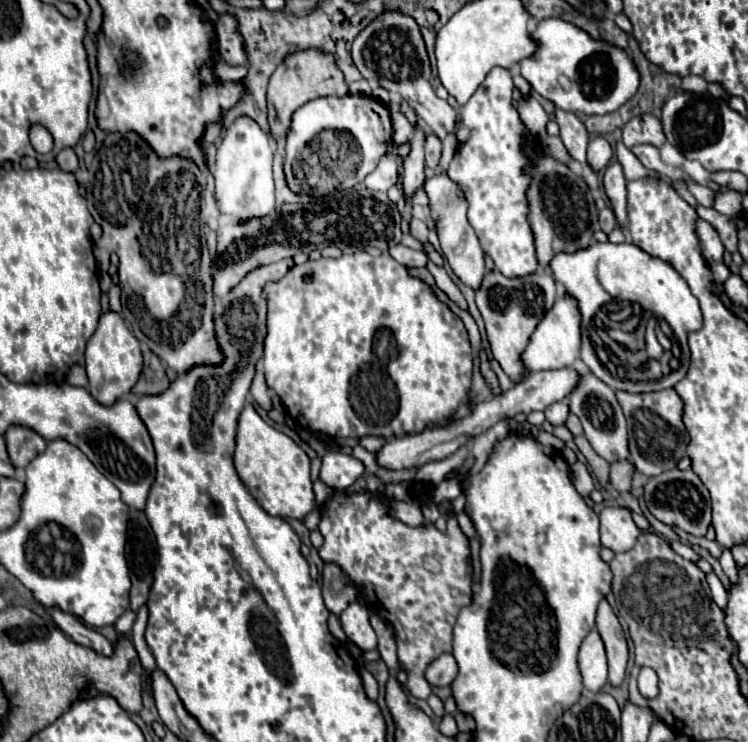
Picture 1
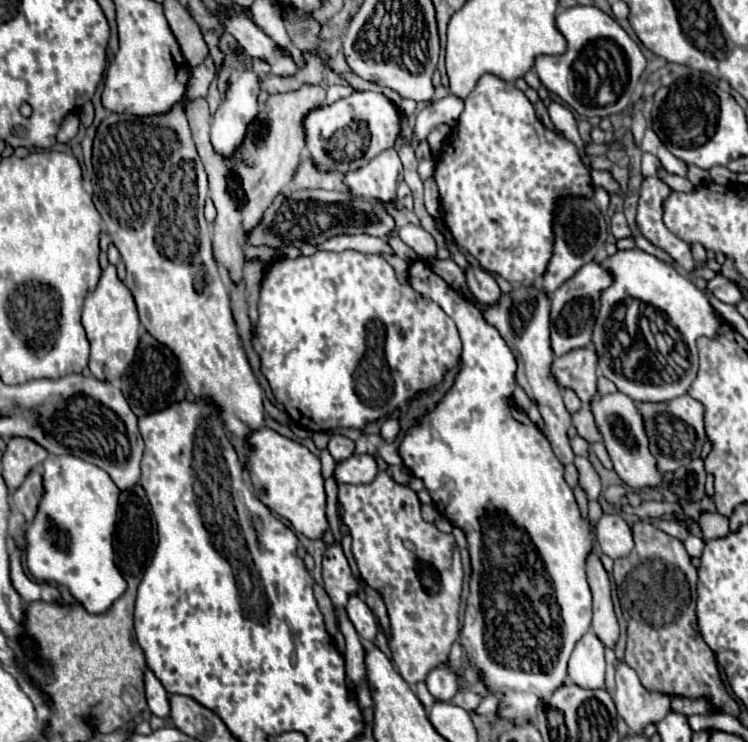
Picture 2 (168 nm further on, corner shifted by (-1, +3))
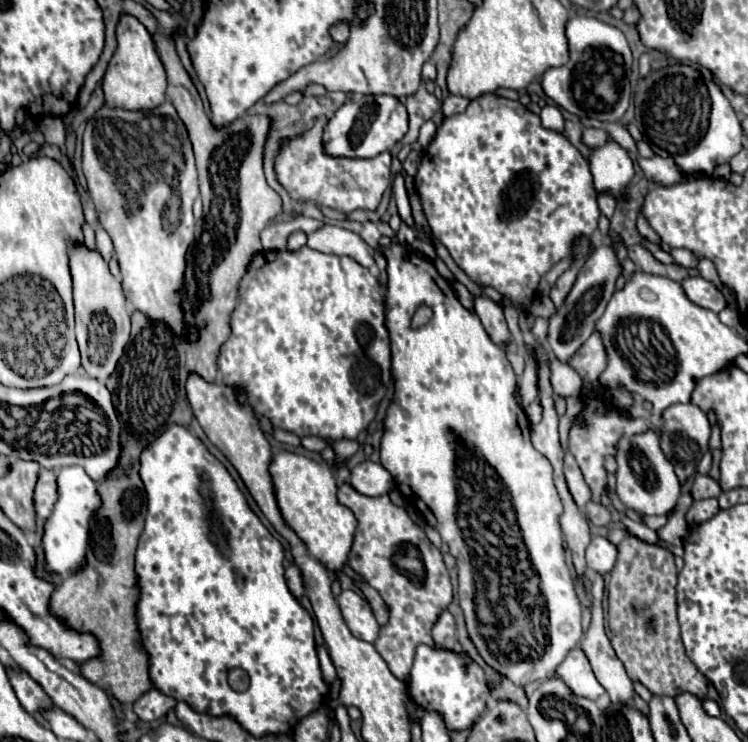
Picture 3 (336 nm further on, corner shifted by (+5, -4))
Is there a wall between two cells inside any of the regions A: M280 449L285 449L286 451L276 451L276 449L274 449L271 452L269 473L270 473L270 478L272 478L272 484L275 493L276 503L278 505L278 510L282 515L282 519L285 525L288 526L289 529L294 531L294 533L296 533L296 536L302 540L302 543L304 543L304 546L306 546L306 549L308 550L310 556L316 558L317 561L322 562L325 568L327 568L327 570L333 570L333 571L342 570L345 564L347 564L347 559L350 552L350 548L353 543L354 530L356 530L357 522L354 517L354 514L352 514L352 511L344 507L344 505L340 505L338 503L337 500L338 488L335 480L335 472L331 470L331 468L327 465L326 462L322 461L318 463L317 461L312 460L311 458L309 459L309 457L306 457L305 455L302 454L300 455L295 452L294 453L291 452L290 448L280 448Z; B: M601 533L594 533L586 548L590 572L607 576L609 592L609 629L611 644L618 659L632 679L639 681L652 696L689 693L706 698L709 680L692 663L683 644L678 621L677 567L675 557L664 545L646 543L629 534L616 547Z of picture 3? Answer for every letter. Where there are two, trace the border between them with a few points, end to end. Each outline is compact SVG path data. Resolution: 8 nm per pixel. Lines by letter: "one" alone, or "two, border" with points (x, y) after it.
A: one
B: two, border (617, 547), (616, 560), (607, 575)

